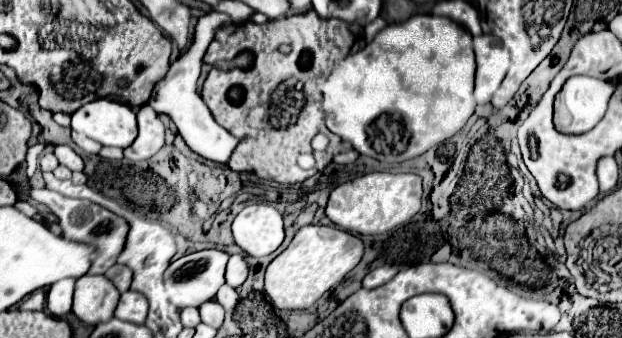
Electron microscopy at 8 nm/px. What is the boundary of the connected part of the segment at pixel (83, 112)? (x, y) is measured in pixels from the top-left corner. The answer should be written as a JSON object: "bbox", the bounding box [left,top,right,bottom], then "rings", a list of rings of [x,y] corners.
{"bbox":[72,99,136,149],"rings":[[[96,99],[72,115],[72,129],[112,147],[126,149],[136,139],[136,113],[118,101]]]}

